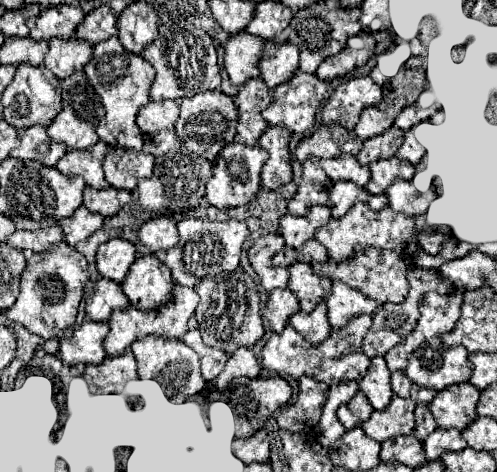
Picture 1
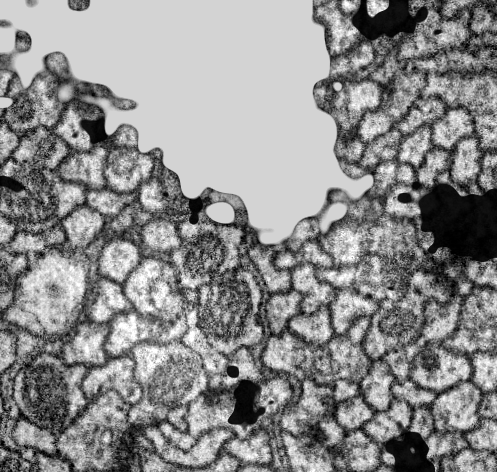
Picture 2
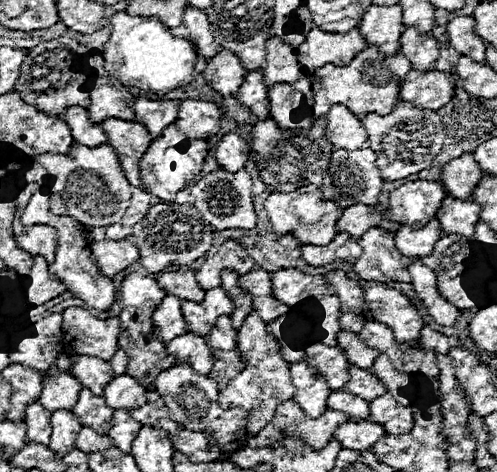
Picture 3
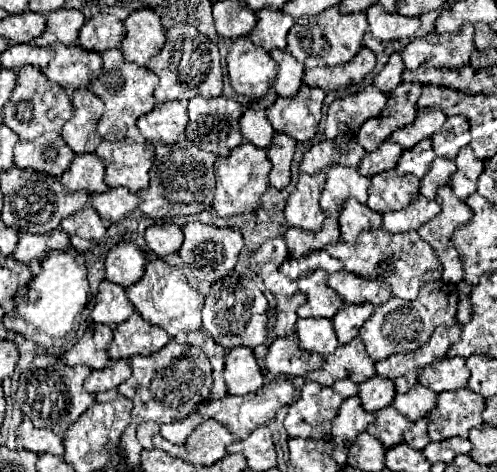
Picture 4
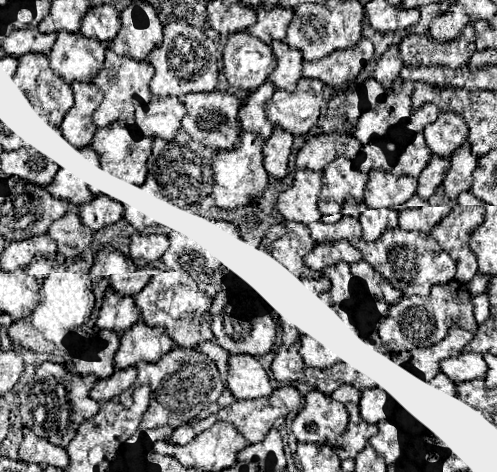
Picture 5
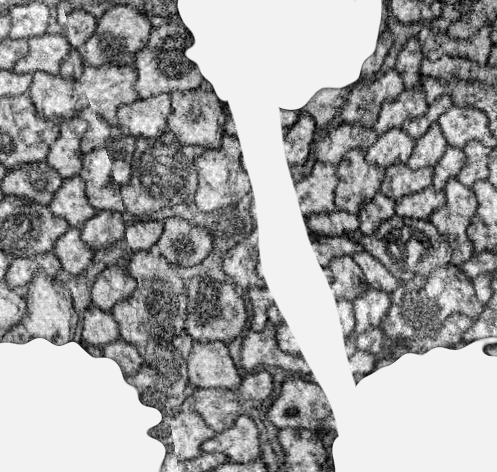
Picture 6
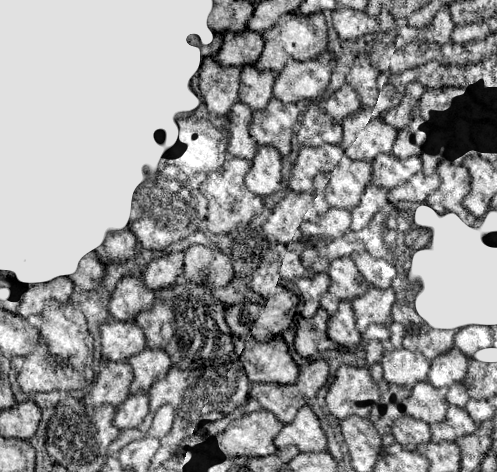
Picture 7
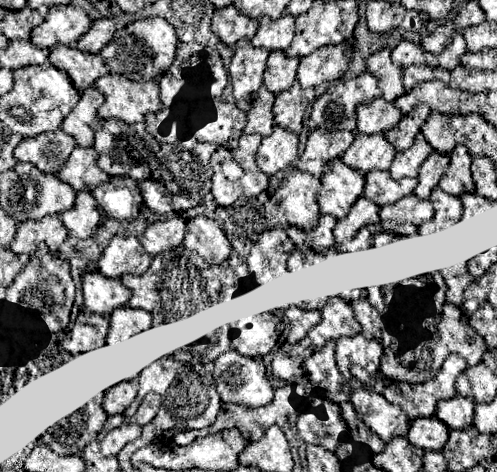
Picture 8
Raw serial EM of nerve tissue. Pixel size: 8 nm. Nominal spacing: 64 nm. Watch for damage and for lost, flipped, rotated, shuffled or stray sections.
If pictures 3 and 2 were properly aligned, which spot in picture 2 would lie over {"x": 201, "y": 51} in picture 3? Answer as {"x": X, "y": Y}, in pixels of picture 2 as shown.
{"x": 58, "y": 246}

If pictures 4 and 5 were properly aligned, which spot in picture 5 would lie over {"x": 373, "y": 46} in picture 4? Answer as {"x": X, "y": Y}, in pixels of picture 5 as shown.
{"x": 372, "y": 35}

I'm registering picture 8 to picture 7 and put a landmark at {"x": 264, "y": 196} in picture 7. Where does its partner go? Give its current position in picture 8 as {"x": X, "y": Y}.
{"x": 269, "y": 171}

